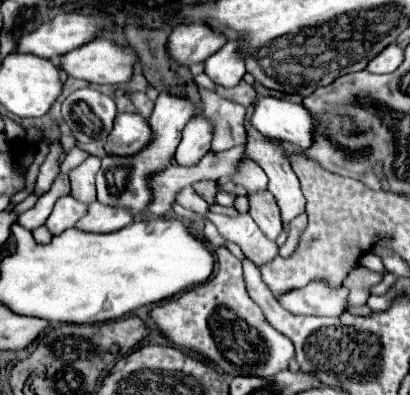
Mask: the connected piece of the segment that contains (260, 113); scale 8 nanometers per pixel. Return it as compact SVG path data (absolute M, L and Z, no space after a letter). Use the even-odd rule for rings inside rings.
M260 97L252 115L252 125L268 135L300 149L310 149L316 137L316 115L306 111L302 103L290 103L276 97Z

